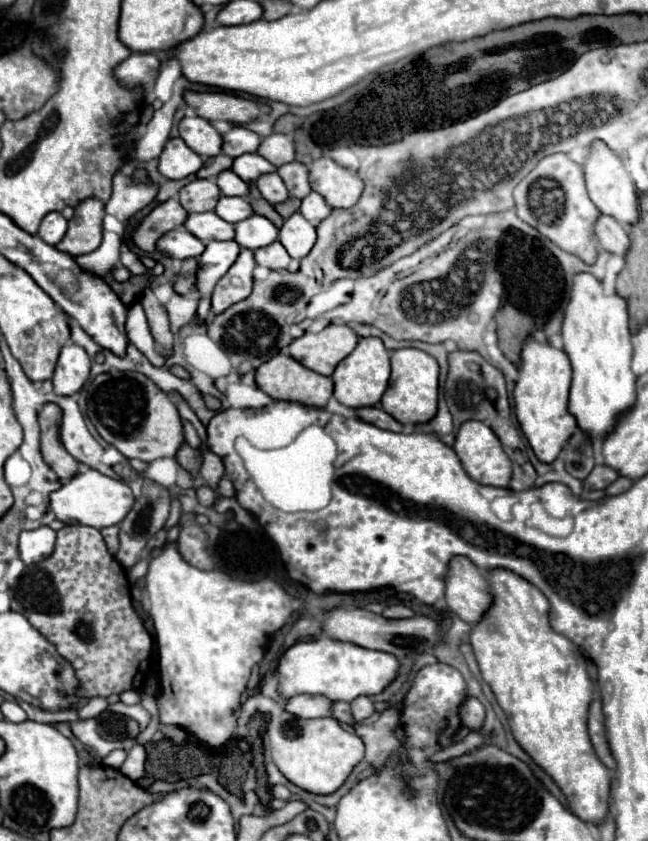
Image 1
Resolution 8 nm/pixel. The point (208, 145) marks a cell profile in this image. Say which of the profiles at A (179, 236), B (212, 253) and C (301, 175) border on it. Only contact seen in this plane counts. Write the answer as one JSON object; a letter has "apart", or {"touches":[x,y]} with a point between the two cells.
{"A":"apart","B":"apart","C":"apart"}

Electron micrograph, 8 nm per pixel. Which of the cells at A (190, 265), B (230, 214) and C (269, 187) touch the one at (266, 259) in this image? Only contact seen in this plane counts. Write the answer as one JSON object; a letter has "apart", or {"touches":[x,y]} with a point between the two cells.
{"A":"apart","B":"apart","C":"apart"}

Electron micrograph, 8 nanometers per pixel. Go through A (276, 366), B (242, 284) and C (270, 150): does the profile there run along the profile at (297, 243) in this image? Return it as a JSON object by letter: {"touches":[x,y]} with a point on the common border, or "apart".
{"A":"apart","B":"apart","C":"apart"}

